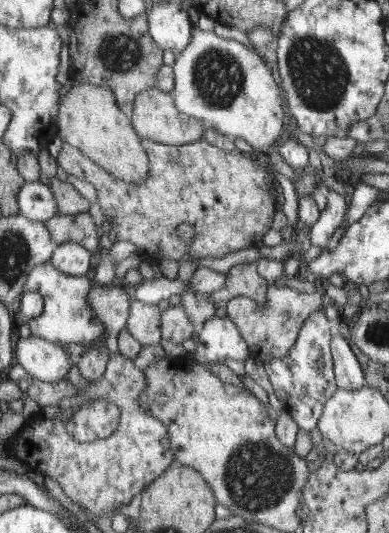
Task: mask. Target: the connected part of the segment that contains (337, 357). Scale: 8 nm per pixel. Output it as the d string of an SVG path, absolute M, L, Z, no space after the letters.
M334 334L331 338L331 355L337 388L348 391L362 388L367 384L360 361L351 347L352 344L342 334Z

